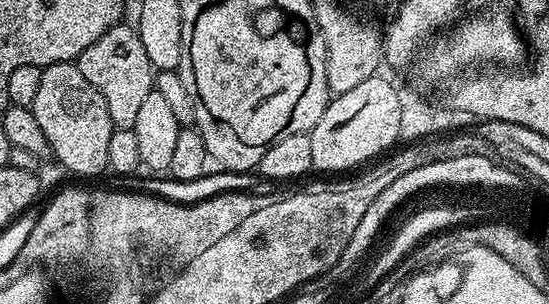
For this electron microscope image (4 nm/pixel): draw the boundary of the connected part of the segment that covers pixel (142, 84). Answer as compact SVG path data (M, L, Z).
M124 24L111 25L74 62L78 71L82 71L84 78L90 82L90 87L106 99L106 111L110 111L113 129L132 129L142 102L154 88L154 70L146 56L146 47L142 47L142 39L135 28Z

